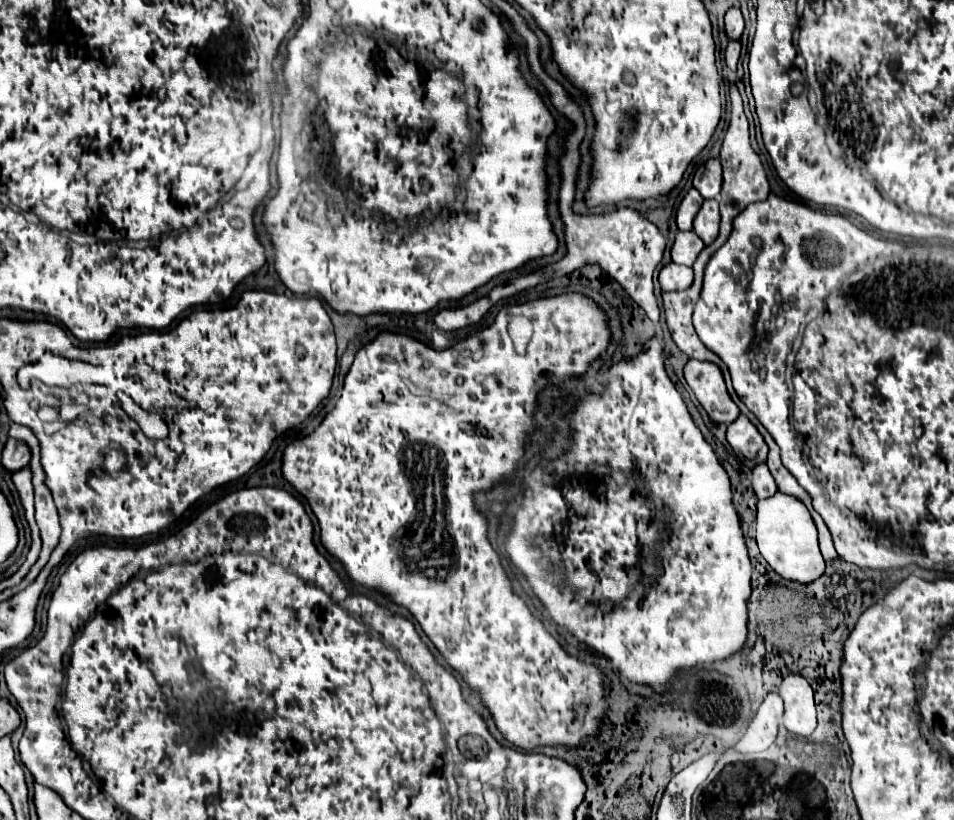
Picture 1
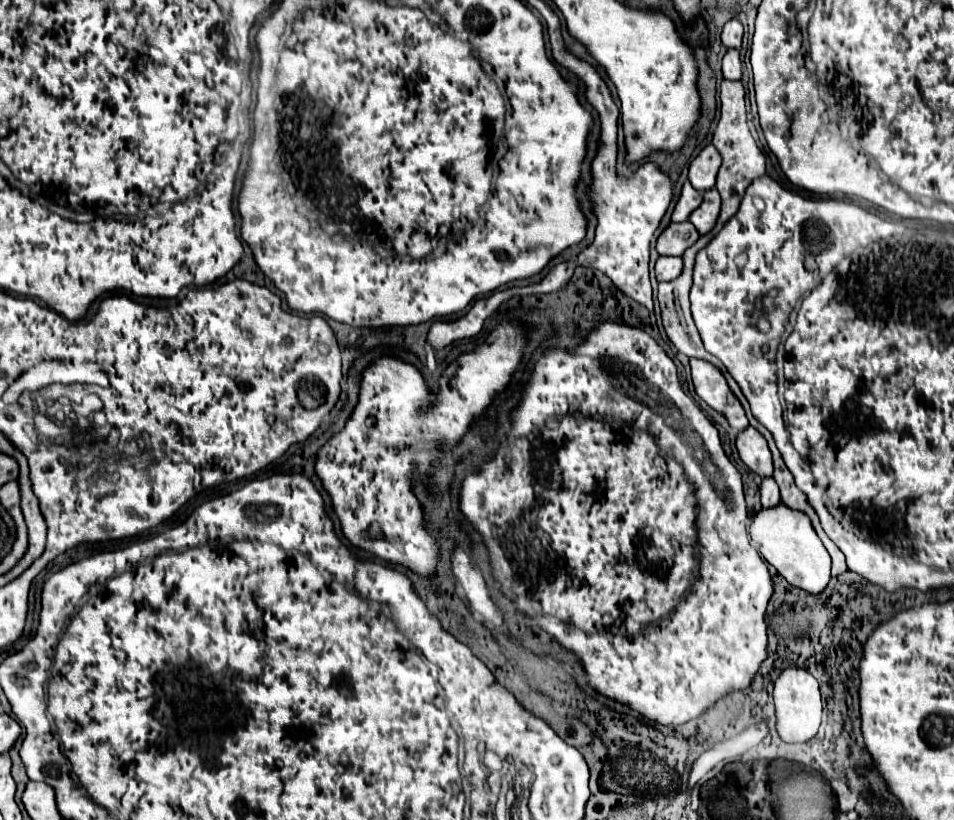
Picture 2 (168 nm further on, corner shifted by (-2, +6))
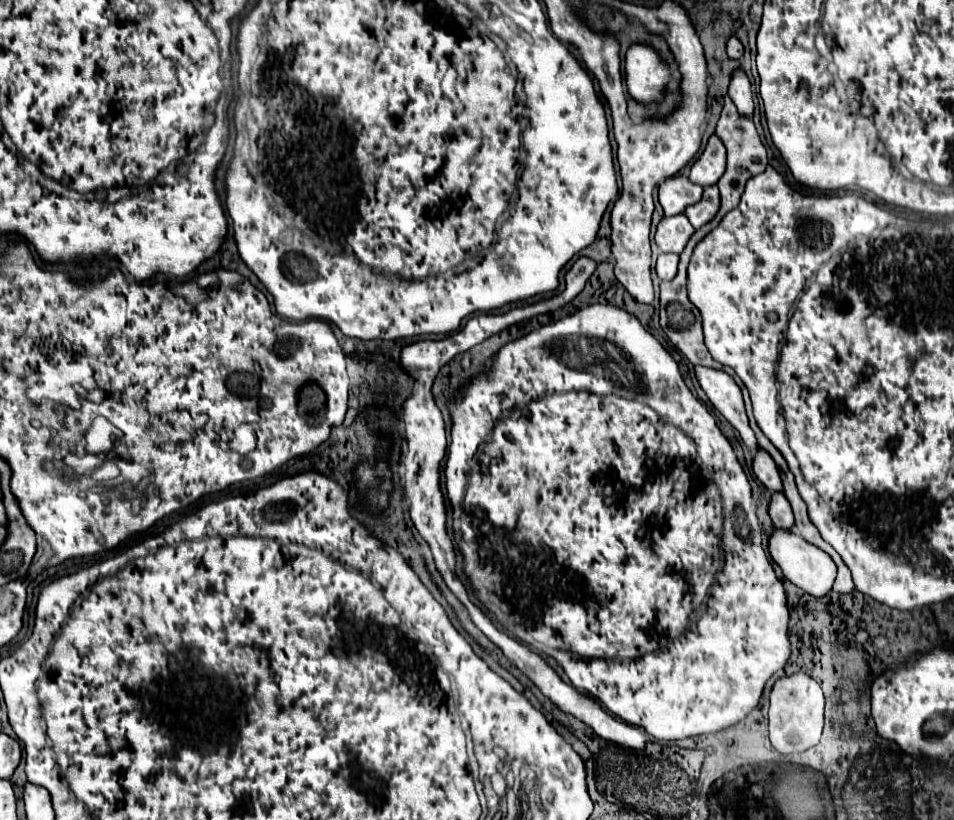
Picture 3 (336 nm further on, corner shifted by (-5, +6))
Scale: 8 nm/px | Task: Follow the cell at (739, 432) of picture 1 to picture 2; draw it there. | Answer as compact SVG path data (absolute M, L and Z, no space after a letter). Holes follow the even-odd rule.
M750 426L742 434L738 434L736 448L738 448L740 460L752 472L756 472L760 478L772 476L772 454L768 450L768 444L766 444L764 436L758 430L754 430Z

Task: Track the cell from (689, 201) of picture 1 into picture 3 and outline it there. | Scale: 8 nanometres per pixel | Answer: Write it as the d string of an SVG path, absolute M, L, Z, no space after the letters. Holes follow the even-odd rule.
M687 176L667 178L659 184L659 202L665 210L665 216L683 214L687 206L697 204L701 200L703 188L693 184Z

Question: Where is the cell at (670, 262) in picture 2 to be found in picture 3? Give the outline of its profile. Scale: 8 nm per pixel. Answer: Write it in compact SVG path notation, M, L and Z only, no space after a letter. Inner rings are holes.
M659 254L655 266L659 280L673 280L677 274L677 262L679 262L677 254Z

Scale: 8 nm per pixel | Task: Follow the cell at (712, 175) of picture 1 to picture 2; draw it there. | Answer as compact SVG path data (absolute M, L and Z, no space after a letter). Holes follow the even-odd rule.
M708 144L690 164L690 172L688 172L690 184L698 192L710 190L716 184L716 174L718 174L720 164L722 164L722 158L718 150L712 144Z

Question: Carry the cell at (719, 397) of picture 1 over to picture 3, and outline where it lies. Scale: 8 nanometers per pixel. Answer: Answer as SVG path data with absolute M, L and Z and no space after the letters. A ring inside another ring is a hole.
M695 366L695 376L711 404L731 422L731 426L735 426L749 450L755 450L758 447L757 439L749 428L743 396L735 380L723 370L713 370L705 366Z

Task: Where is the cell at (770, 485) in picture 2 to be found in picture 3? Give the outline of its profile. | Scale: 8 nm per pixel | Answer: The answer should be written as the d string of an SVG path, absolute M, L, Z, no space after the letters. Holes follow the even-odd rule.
M773 492L769 502L769 516L777 528L789 528L789 530L793 528L793 512L785 494Z

